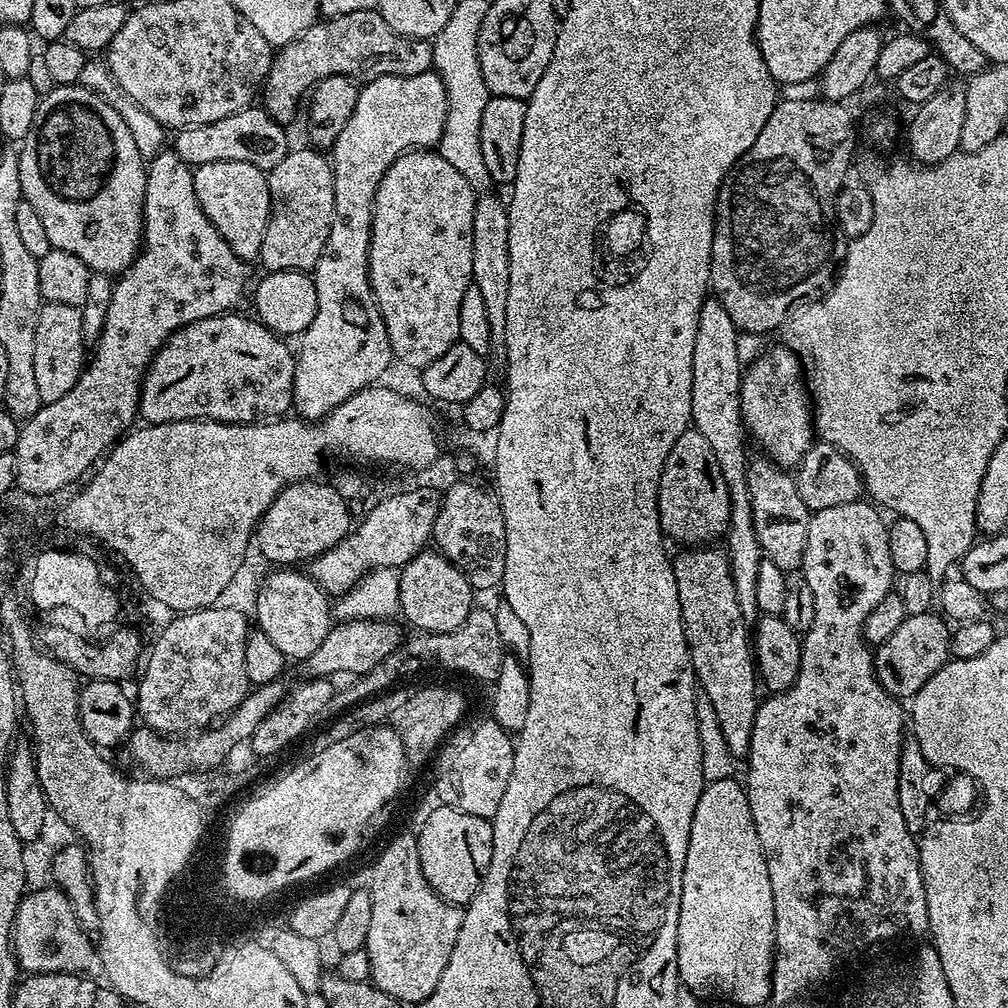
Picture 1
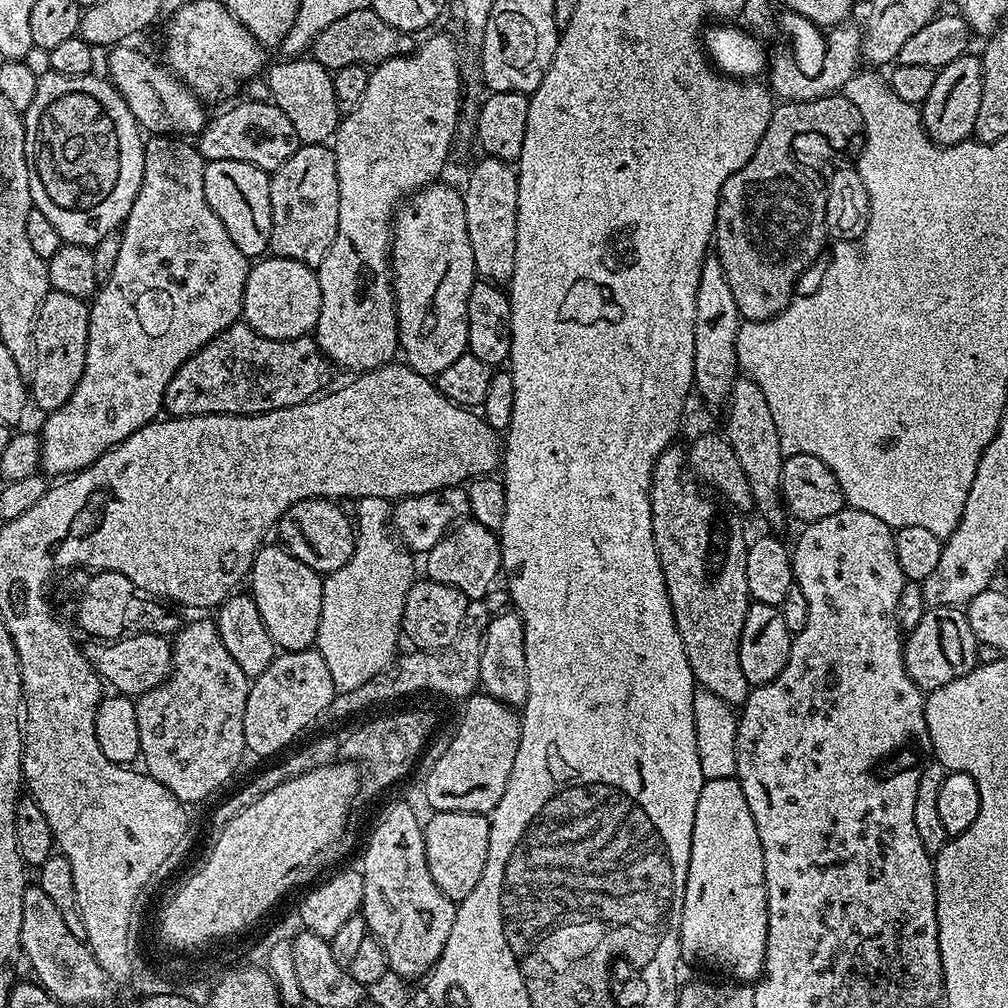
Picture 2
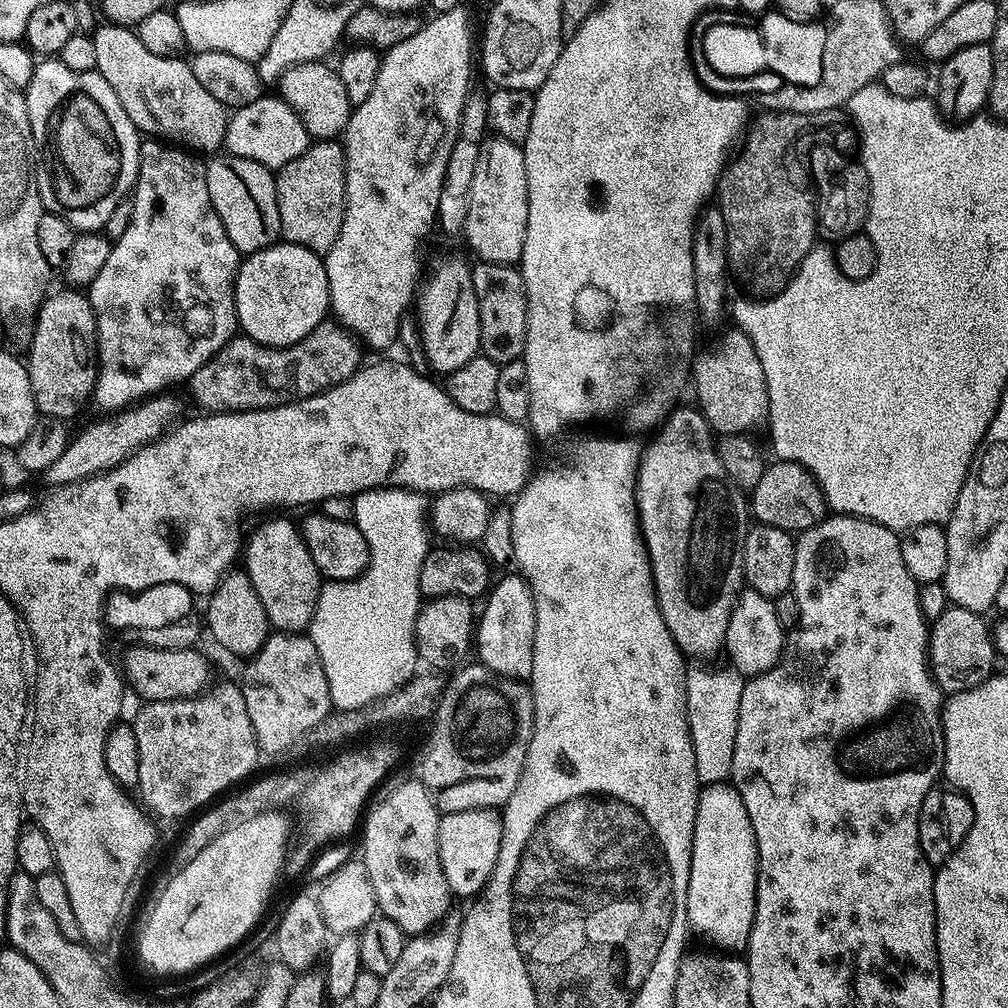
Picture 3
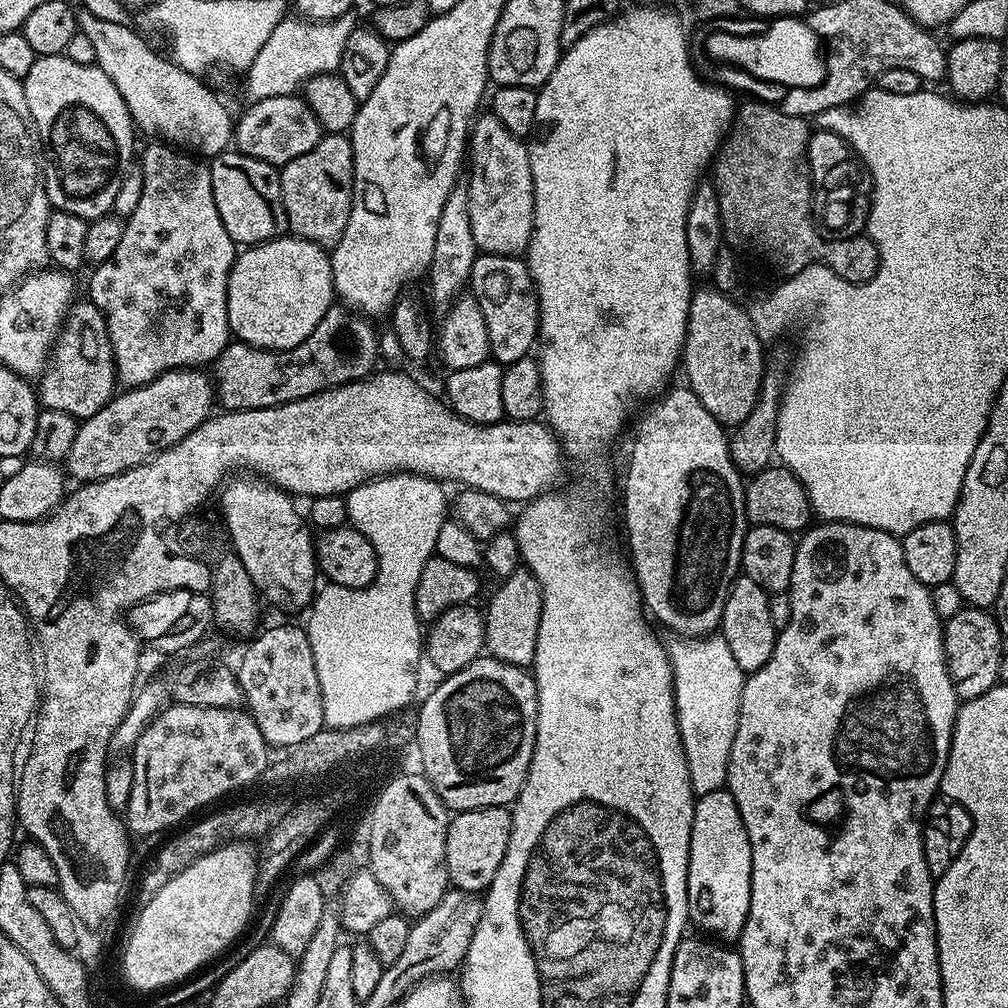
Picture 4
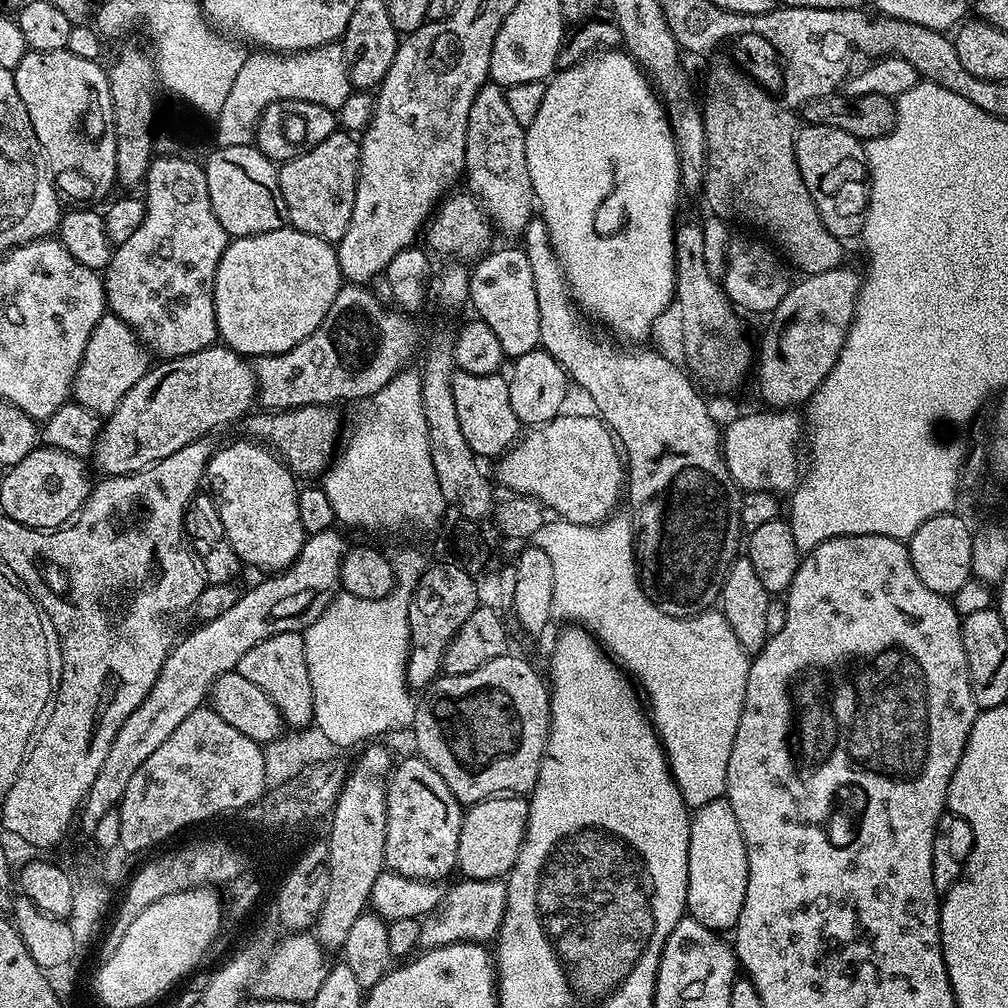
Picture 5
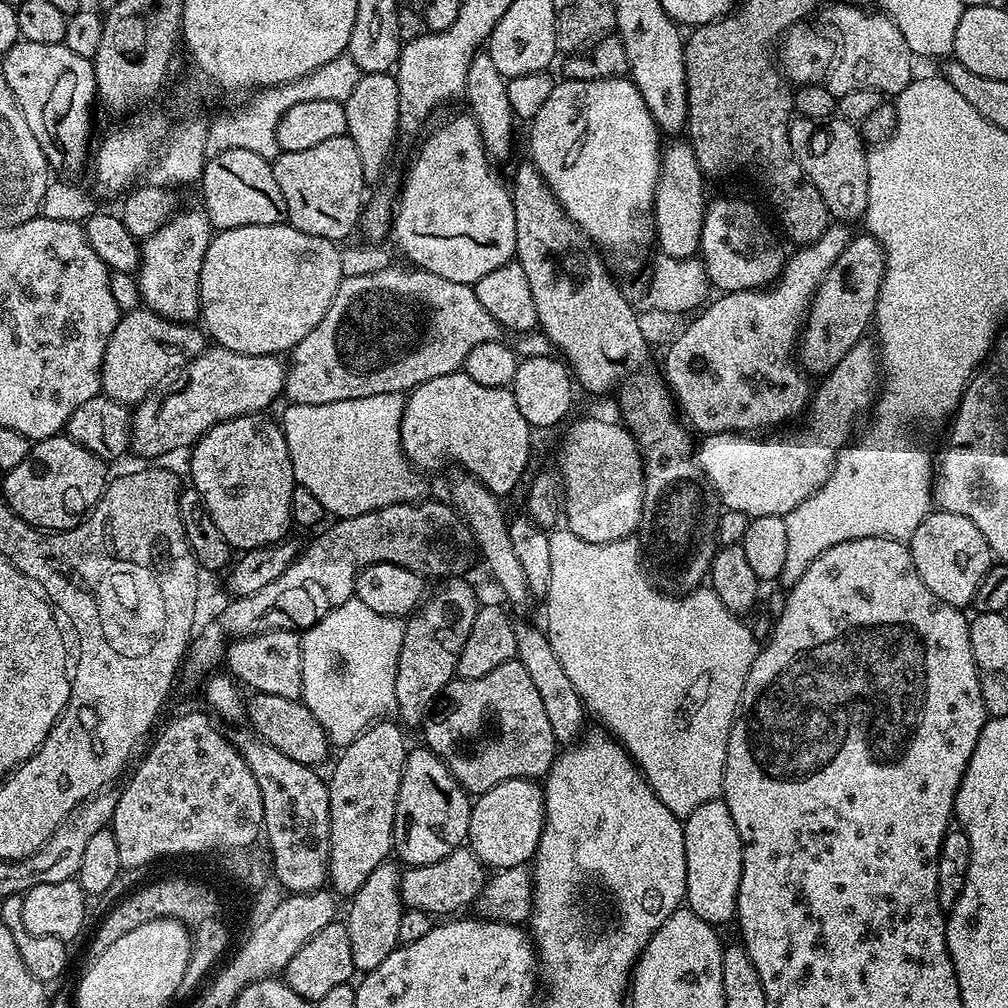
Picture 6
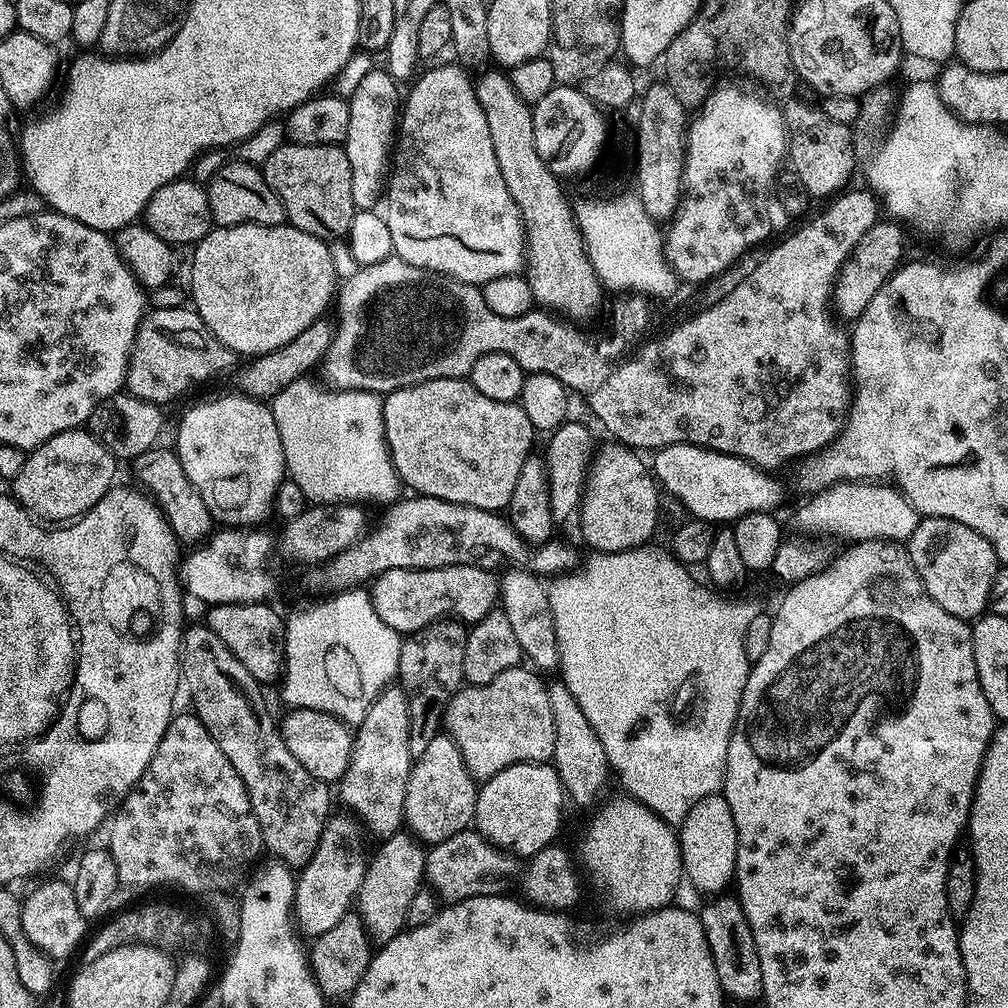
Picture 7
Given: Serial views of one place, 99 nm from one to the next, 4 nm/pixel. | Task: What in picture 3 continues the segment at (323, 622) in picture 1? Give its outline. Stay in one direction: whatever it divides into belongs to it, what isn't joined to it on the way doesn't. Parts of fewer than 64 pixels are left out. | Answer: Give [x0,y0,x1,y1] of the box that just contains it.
[242,520,322,633]

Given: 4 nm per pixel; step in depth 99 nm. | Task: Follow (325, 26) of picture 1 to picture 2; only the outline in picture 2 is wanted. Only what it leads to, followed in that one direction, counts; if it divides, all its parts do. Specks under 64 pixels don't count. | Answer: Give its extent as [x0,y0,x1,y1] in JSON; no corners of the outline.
[310,6,414,70]

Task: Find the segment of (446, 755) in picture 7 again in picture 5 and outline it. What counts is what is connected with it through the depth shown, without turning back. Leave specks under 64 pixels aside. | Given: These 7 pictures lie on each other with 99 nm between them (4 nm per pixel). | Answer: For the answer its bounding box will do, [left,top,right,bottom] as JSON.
[384,754,464,881]

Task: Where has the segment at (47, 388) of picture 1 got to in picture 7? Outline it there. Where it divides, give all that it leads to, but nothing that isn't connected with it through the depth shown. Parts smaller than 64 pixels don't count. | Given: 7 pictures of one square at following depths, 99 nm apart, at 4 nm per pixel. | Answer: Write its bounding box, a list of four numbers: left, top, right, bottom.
[126,307,237,406]

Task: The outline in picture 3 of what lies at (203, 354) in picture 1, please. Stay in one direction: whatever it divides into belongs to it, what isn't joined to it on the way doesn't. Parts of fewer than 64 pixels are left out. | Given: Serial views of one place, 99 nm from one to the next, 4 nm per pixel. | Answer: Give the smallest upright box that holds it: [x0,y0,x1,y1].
[186,318,361,414]

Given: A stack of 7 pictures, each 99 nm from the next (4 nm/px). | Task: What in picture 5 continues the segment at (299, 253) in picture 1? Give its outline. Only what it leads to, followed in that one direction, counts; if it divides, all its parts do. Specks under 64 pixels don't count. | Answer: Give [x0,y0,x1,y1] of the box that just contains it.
[278,130,360,242]

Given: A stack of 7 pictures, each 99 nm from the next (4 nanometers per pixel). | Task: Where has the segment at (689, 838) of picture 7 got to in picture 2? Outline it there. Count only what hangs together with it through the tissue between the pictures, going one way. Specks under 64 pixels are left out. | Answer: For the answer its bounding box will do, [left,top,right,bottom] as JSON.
[680,778,768,982]

